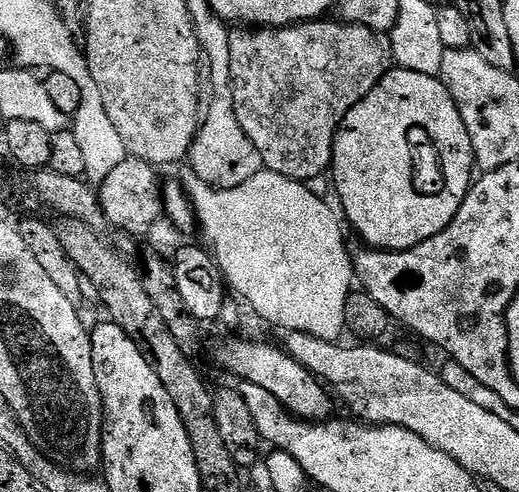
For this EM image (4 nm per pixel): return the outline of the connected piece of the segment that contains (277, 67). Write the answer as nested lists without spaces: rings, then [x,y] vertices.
[[[323,18],[312,20],[309,24],[291,24],[289,28],[255,28],[253,26],[242,26],[230,33],[230,84],[234,88],[234,109],[236,110],[236,122],[248,134],[252,146],[262,159],[262,167],[265,171],[284,174],[284,178],[301,180],[303,182],[314,182],[322,171],[331,167],[334,159],[334,135],[342,125],[342,120],[372,91],[380,82],[380,78],[386,75],[392,67],[392,57],[390,49],[390,37],[387,33],[368,30],[364,26],[352,26],[343,24],[334,18]]]

